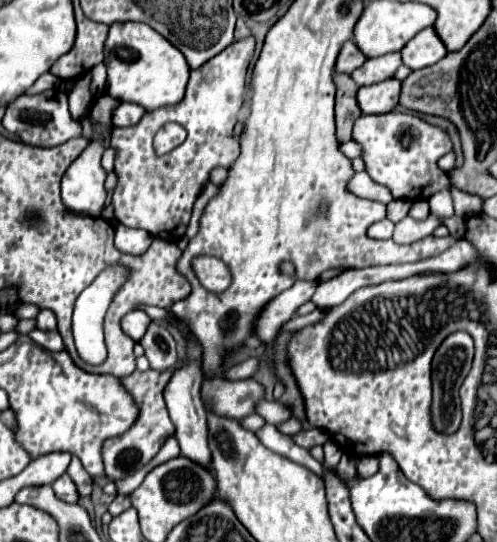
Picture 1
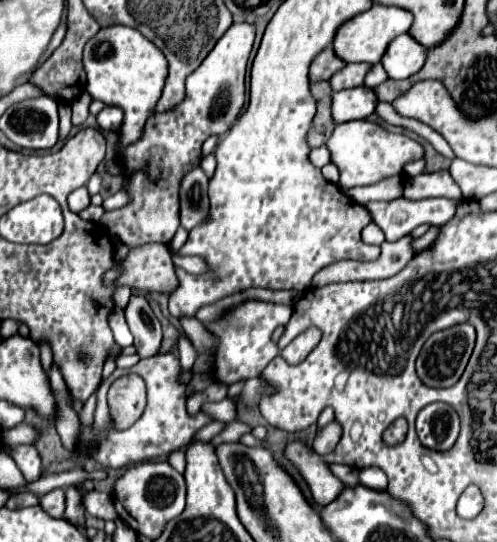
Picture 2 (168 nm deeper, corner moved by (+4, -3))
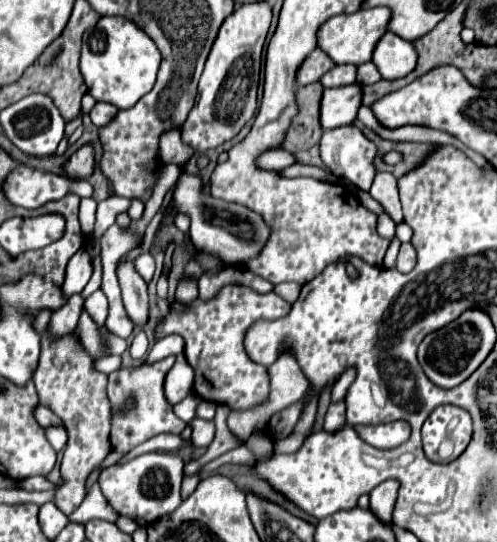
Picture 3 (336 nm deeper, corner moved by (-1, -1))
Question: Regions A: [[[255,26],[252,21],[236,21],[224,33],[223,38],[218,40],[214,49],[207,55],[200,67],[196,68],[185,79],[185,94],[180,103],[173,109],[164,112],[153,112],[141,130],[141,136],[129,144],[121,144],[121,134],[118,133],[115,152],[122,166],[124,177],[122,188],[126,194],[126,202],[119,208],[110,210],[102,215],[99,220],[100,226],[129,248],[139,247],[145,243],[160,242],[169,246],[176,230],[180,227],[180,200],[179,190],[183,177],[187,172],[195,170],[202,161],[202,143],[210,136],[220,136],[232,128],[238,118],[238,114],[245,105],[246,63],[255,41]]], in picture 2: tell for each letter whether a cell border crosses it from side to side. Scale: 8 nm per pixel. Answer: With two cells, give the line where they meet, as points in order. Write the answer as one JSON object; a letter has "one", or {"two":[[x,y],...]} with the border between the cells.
{"A":"one"}

